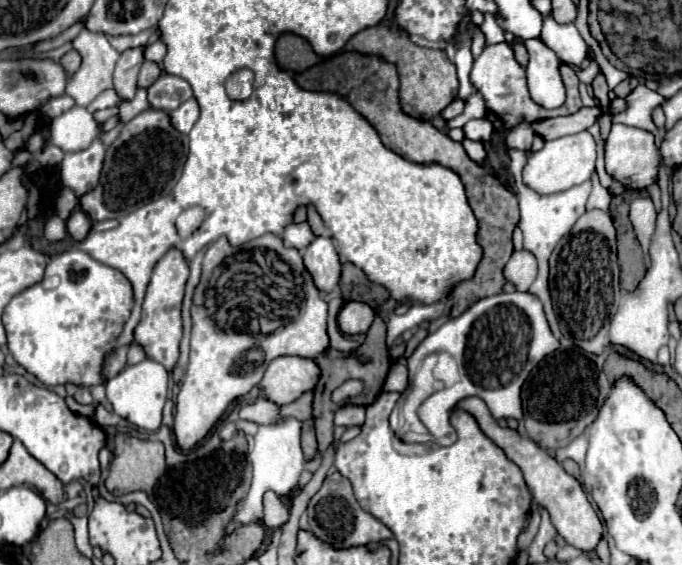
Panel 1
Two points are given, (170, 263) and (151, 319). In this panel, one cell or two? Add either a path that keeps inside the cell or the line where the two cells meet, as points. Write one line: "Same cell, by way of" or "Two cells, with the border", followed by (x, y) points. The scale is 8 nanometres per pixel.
Same cell, by way of (159, 290)

